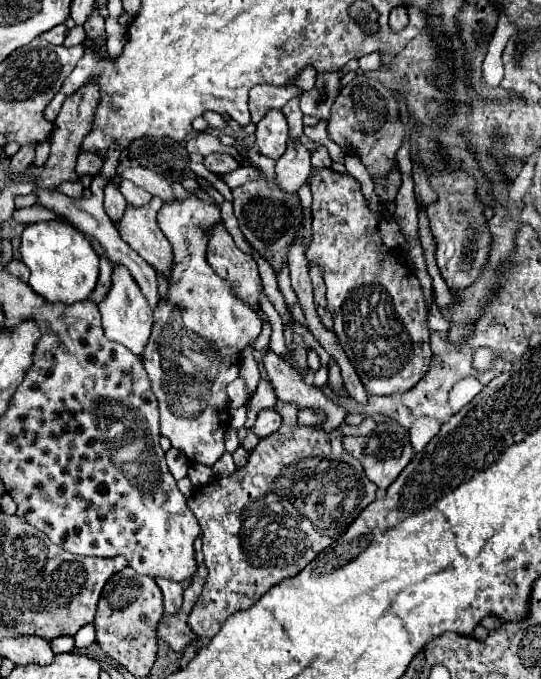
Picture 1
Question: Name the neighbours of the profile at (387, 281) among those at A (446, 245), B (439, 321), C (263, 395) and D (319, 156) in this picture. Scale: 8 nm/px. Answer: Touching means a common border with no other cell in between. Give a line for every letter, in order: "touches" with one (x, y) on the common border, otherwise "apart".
A: apart
B: touches (427, 318)
C: apart
D: touches (322, 166)

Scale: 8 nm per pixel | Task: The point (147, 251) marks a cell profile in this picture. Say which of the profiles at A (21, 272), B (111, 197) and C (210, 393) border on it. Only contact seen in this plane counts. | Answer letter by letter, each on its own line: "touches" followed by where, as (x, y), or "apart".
A: apart
B: touches (121, 213)
C: touches (165, 238)

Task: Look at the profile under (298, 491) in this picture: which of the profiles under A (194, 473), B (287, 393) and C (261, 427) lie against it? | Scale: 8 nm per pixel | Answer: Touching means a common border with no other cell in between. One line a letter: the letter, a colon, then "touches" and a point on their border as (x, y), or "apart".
A: touches (205, 484)
B: touches (323, 431)
C: touches (280, 424)

